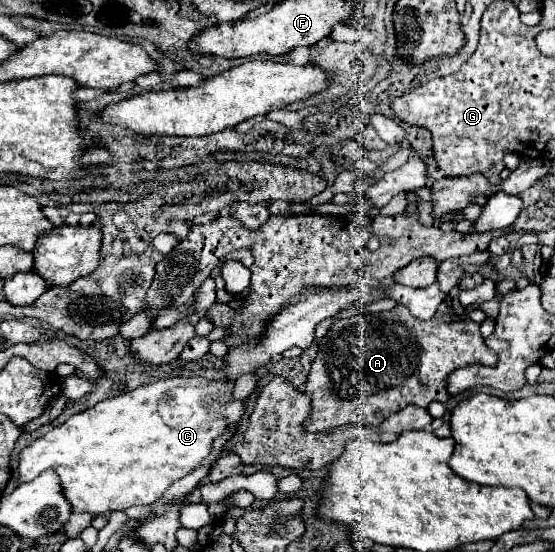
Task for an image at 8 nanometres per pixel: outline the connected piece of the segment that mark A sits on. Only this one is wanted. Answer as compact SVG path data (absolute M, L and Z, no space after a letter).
M396 304L388 312L380 314L356 314L332 324L328 334L318 342L318 356L312 362L308 374L306 394L312 398L312 416L304 422L310 432L332 430L342 424L378 424L378 412L386 418L408 404L426 408L432 400L444 402L444 378L456 370L470 364L494 366L498 356L484 344L480 334L480 324L472 320L454 320L446 304L442 304L430 320L418 320L402 304Z

